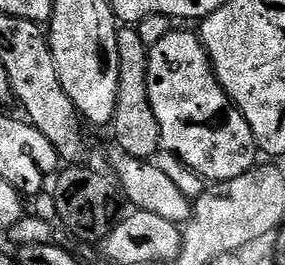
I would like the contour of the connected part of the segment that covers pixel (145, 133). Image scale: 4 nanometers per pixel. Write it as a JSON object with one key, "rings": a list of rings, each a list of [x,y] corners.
{"rings":[[[124,25],[116,32],[118,37],[118,101],[116,112],[110,124],[116,130],[116,144],[119,150],[125,151],[135,159],[151,160],[161,150],[158,117],[154,117],[154,109],[150,109],[146,81],[148,80],[148,47],[142,45],[142,37],[138,37],[135,26]]]}

